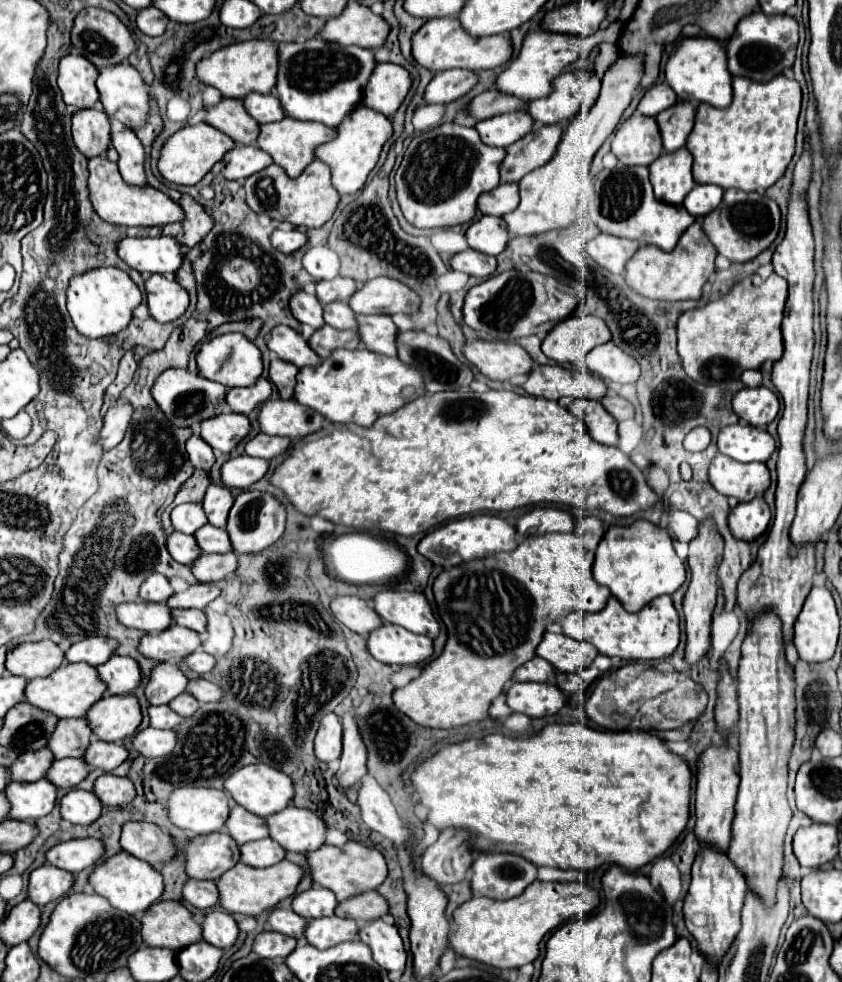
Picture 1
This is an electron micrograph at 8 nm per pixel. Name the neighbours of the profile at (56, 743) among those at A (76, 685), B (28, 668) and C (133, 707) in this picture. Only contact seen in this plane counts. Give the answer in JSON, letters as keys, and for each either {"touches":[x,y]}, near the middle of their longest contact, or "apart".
{"A":{"touches":[72,717]},"B":"apart","C":{"touches":[90,726]}}

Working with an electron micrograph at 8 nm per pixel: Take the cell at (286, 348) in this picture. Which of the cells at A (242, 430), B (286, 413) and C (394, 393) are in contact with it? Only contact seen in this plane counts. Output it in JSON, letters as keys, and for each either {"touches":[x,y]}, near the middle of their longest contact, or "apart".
{"A":"apart","B":"apart","C":{"touches":[312,366]}}

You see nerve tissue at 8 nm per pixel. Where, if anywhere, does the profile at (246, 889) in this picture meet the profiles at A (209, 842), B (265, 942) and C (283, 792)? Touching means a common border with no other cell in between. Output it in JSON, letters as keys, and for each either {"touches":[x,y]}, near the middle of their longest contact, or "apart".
{"A":{"touches":[227,871]},"B":"apart","C":"apart"}

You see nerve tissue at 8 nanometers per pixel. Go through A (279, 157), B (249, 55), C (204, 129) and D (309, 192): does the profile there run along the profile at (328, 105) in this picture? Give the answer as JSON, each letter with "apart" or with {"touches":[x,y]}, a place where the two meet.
{"A":{"touches":[310,120]},"B":{"touches":[277,72]},"C":"apart","D":"apart"}

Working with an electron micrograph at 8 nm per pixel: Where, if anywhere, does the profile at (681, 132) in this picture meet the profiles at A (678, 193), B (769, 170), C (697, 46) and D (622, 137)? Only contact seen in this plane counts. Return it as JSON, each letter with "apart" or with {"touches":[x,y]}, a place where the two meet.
{"A":{"touches":[674,151]},"B":{"touches":[693,125]},"C":{"touches":[688,100]},"D":{"touches":[660,134]}}

